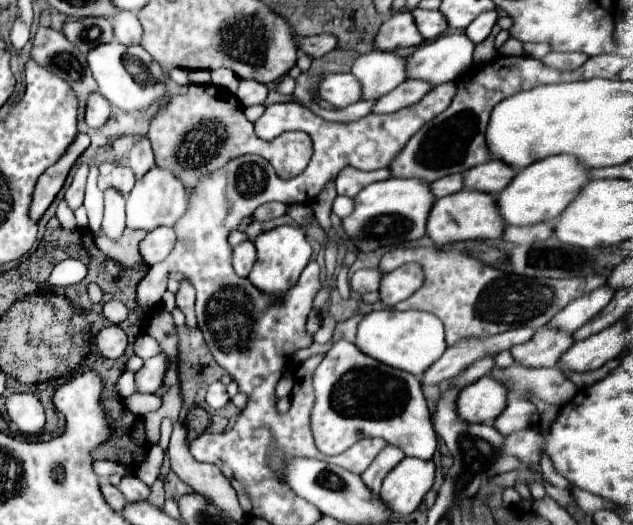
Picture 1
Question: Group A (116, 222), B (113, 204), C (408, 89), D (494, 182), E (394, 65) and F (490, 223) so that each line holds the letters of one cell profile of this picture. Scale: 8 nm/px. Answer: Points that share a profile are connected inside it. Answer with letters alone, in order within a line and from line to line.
A B
C
D
E
F

